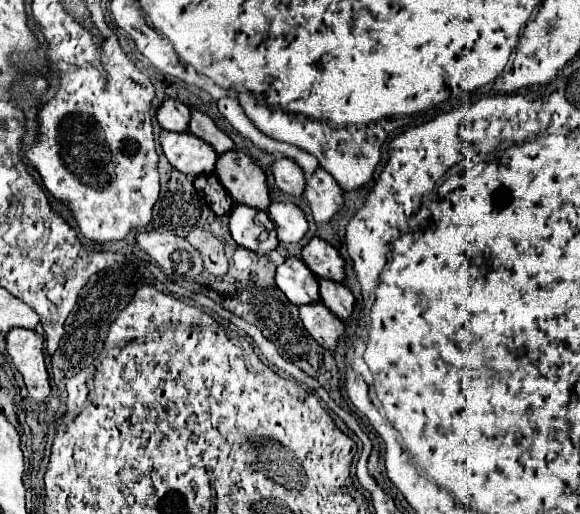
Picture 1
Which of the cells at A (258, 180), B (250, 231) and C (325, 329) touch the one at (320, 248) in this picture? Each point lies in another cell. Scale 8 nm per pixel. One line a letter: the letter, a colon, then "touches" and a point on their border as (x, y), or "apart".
A: apart
B: apart
C: apart

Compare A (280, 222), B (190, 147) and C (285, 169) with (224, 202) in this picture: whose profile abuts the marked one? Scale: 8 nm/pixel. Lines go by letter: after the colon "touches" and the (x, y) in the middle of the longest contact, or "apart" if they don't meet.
A: apart
B: touches (203, 174)
C: apart

